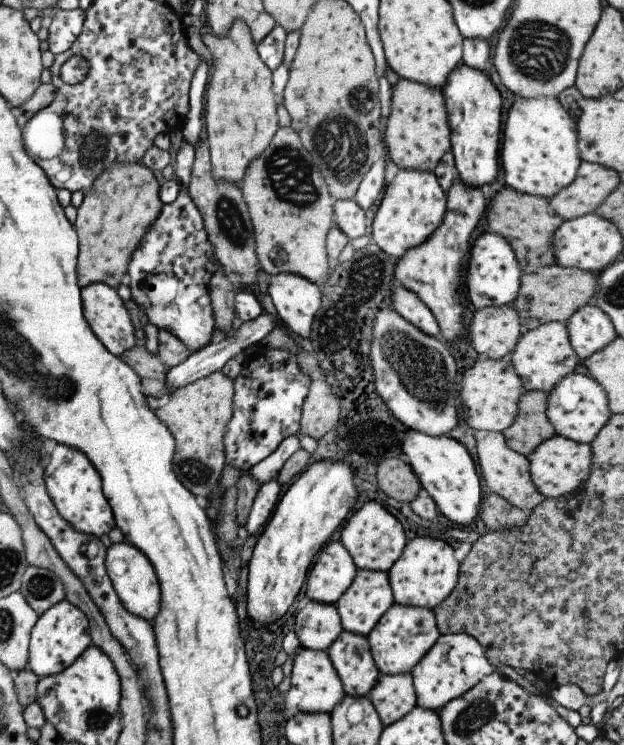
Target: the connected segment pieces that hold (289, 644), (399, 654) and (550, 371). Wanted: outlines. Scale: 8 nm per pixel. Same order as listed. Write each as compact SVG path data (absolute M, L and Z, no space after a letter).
M293 630L288 631L282 638L281 648L288 655L295 652L293 665L290 672L290 688L283 693L284 718L291 718L298 712L304 713L327 713L342 700L344 692L341 681L329 660L326 651L314 651L311 649L297 650L298 644L296 634Z
M394 602L371 627L366 634L366 639L378 672L394 675L409 673L411 667L417 664L427 650L435 644L439 635L432 609L400 605Z
M555 321L543 323L522 333L506 359L515 369L515 374L522 382L525 391L546 393L566 374L580 368L579 358L571 348L565 324Z

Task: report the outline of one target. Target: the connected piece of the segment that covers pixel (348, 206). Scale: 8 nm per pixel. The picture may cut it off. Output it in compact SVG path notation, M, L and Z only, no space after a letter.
M353 199L335 200L332 208L332 219L334 225L350 241L352 238L359 238L365 232L364 210L357 206Z

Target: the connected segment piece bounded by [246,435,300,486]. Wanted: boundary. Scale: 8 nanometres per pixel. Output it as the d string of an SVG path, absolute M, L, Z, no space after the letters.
M296 435L288 436L267 458L254 464L246 473L261 486L263 483L275 480L283 463L300 447Z

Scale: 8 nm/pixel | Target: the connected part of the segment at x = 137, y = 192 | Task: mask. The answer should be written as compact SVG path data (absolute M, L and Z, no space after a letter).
M111 163L92 182L76 208L75 226L79 238L77 256L77 284L105 283L117 289L126 281L127 265L147 227L154 222L161 210L159 184L146 166L134 163Z

